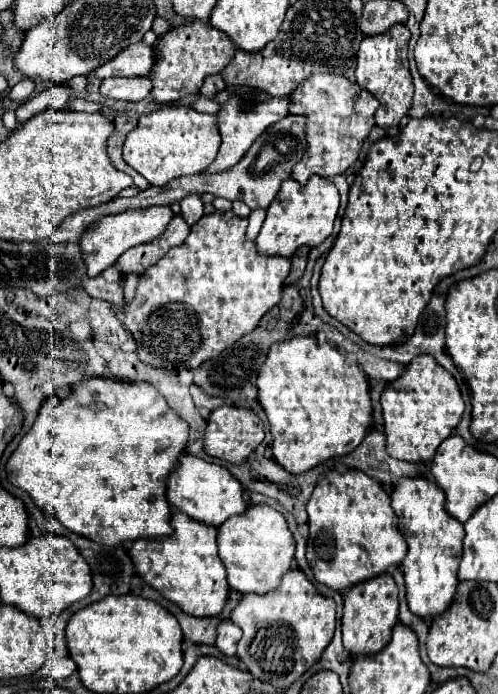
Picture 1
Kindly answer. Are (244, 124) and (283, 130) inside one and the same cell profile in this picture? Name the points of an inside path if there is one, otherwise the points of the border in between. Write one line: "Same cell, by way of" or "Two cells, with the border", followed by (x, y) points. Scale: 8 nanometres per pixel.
Two cells, with the border (205, 172), (209, 174), (221, 173), (232, 167), (232, 165), (236, 165), (250, 150), (254, 141), (270, 125), (289, 116)

